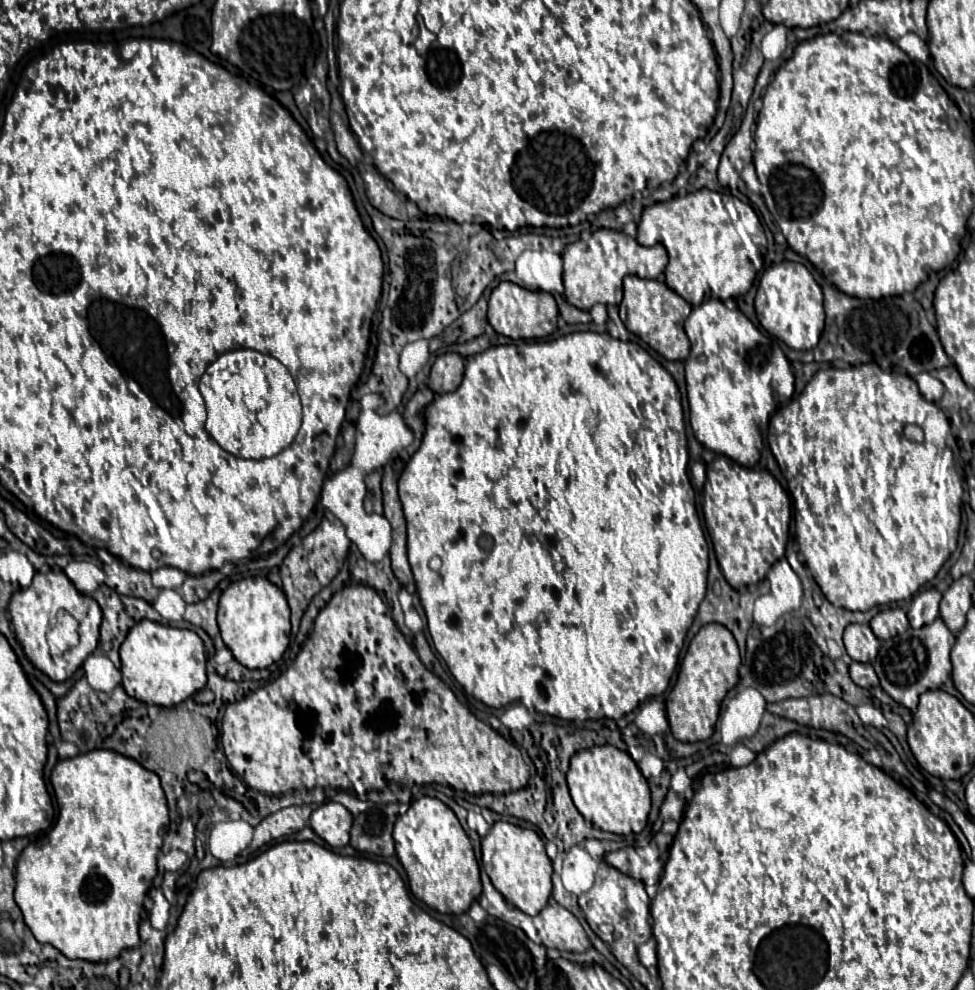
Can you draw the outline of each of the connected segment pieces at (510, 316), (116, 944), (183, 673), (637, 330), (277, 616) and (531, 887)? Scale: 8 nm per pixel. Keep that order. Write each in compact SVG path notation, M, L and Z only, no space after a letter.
M502 281L498 283L488 299L488 323L496 333L506 335L510 339L540 339L548 337L556 329L558 305L554 297L546 291L528 291L516 283Z
M92 749L86 753L78 753L76 757L70 759L60 759L50 775L52 787L54 787L54 795L58 801L58 819L54 823L54 827L46 833L46 837L40 843L30 843L22 849L18 861L16 861L16 889L14 889L14 899L24 915L24 923L28 925L28 929L32 931L32 935L40 941L40 943L48 943L54 949L58 949L62 955L66 955L68 959L84 959L84 961L92 961L92 963L106 963L116 959L124 949L132 949L140 945L140 937L138 937L138 925L140 925L140 909L144 903L144 897L152 885L152 879L156 875L156 861L158 861L158 853L163 845L162 831L167 828L170 823L169 807L166 795L162 791L160 785L160 777L154 771L148 771L146 767L142 767L136 759L126 757L122 753L110 751L110 749Z
M142 619L122 643L122 685L130 697L150 705L174 707L206 685L206 653L202 639L190 629L166 627Z
M628 275L624 279L624 299L619 305L619 316L644 343L648 343L656 353L670 361L684 361L690 353L690 341L684 333L684 321L691 313L692 306L687 303L666 283L654 279L640 279L636 275Z
M248 577L230 583L220 595L218 627L222 641L232 651L234 659L248 669L264 669L276 663L288 649L290 609L282 591L264 577Z
M498 821L481 840L482 868L489 875L494 887L526 915L538 915L552 893L552 863L544 851L544 843L532 829Z

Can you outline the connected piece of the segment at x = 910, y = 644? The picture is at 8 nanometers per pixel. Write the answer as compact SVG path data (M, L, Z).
M938 617L932 625L926 625L918 631L908 629L904 635L898 635L894 639L882 641L882 647L878 651L878 657L874 661L874 671L880 679L882 689L898 703L908 707L912 713L916 711L918 697L924 691L940 689L942 683L950 677L952 665L950 665L950 649L954 645L952 631L944 625L944 621Z

